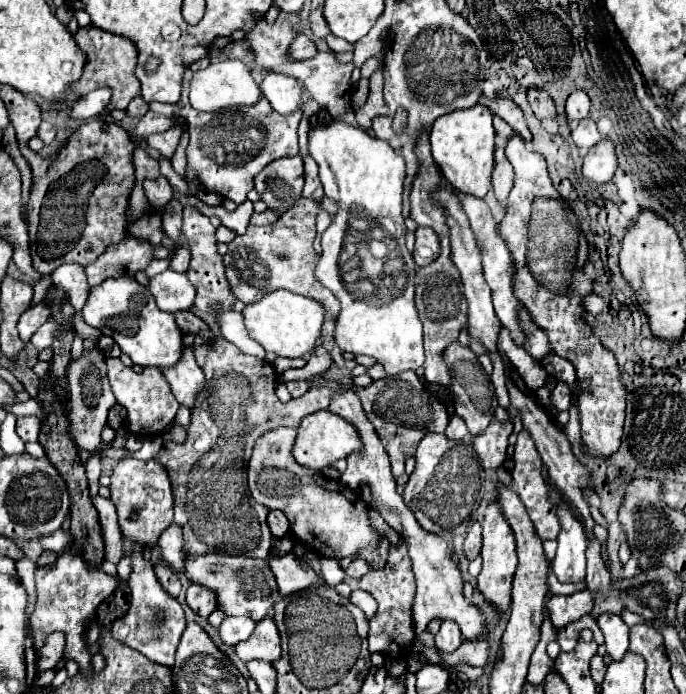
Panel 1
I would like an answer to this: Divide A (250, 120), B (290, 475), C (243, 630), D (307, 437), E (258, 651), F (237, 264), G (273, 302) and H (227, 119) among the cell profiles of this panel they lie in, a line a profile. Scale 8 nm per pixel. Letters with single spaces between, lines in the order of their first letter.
A H
B
C
D
E
F
G

